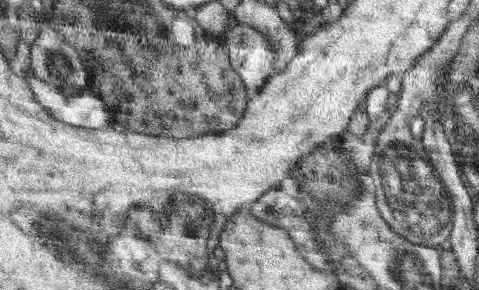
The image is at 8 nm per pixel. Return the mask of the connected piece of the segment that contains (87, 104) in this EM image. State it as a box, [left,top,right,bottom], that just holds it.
[23,72,110,129]

